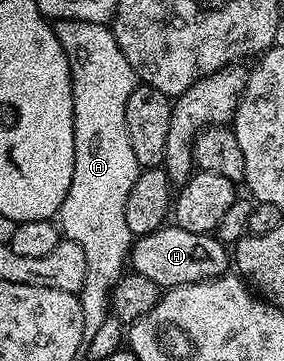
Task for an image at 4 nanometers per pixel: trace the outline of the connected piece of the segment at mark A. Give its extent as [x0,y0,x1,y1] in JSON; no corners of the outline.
[53,19,142,345]

